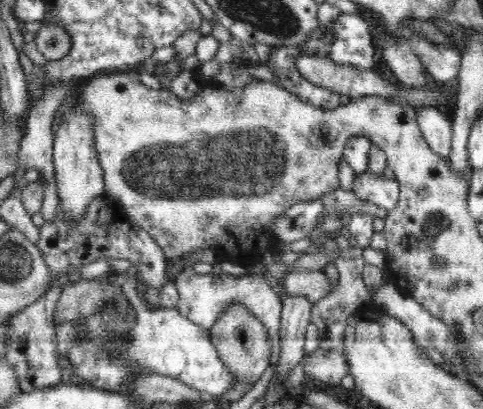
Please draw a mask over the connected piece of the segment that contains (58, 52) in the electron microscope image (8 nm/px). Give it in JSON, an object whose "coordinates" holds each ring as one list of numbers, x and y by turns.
{"coordinates":[[43,21,42,27,31,38,39,52,48,62,56,62,67,56,71,50,71,36,63,26]]}

